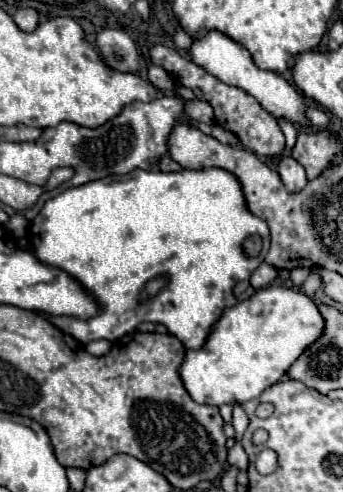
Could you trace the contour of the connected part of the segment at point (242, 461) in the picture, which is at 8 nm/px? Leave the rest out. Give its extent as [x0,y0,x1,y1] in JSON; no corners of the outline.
[227,443,247,471]

